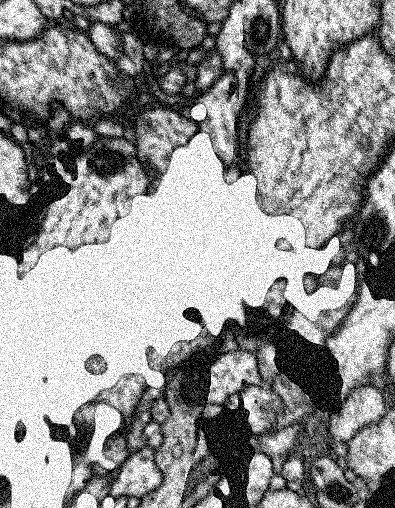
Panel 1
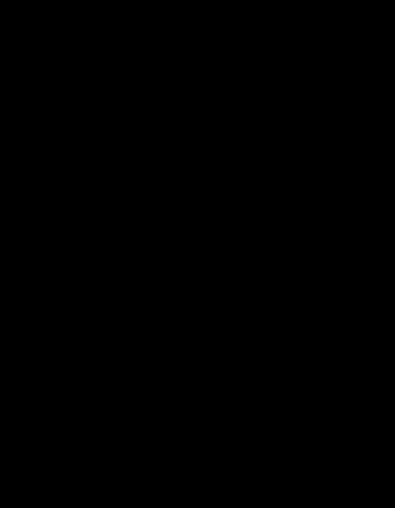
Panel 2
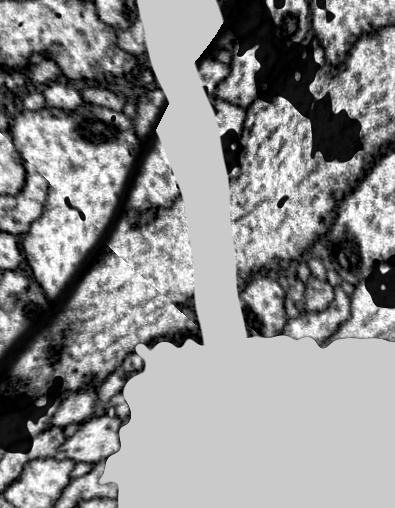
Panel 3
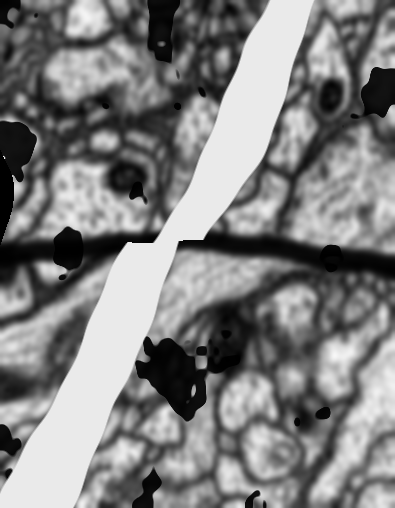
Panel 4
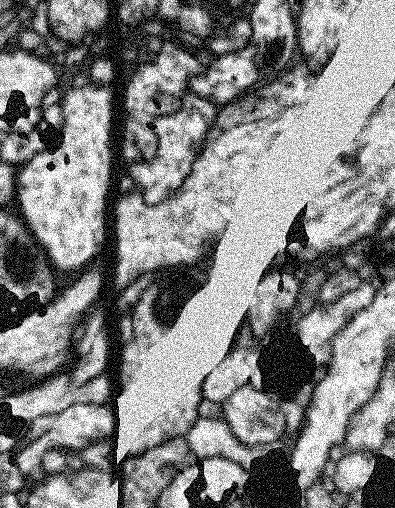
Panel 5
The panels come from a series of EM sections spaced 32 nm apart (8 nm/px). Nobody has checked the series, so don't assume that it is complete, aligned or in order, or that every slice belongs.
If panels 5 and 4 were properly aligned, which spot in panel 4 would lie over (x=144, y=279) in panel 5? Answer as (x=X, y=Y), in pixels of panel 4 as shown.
(x=202, y=316)

